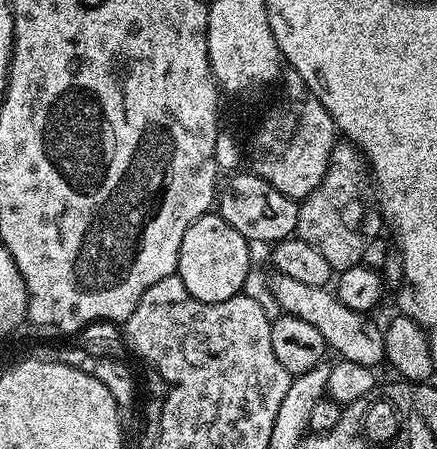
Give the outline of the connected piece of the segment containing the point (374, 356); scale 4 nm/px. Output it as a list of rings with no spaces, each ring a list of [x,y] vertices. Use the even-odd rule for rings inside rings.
[[[279,274],[273,275],[270,283],[272,293],[280,306],[281,313],[302,318],[302,322],[310,322],[318,334],[322,334],[325,345],[332,348],[341,360],[358,362],[362,366],[375,369],[376,364],[383,365],[384,358],[384,333],[381,325],[375,324],[372,318],[358,310],[350,310],[350,306],[342,306],[336,297],[335,291],[318,286],[306,286],[303,282],[294,282],[294,278],[286,278]]]

